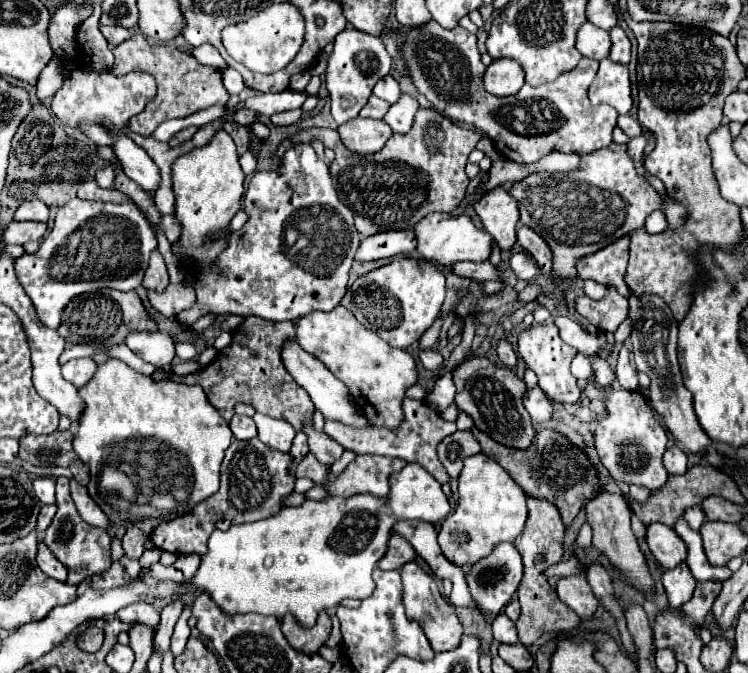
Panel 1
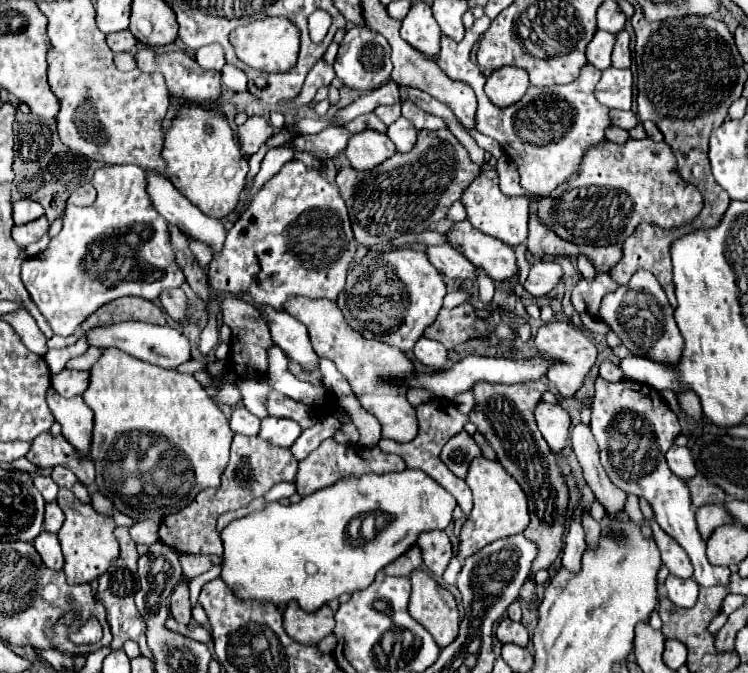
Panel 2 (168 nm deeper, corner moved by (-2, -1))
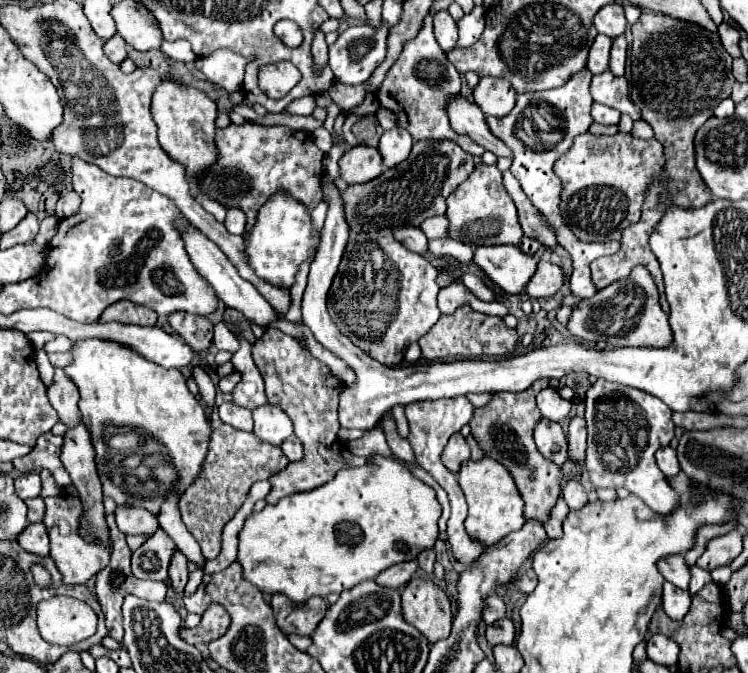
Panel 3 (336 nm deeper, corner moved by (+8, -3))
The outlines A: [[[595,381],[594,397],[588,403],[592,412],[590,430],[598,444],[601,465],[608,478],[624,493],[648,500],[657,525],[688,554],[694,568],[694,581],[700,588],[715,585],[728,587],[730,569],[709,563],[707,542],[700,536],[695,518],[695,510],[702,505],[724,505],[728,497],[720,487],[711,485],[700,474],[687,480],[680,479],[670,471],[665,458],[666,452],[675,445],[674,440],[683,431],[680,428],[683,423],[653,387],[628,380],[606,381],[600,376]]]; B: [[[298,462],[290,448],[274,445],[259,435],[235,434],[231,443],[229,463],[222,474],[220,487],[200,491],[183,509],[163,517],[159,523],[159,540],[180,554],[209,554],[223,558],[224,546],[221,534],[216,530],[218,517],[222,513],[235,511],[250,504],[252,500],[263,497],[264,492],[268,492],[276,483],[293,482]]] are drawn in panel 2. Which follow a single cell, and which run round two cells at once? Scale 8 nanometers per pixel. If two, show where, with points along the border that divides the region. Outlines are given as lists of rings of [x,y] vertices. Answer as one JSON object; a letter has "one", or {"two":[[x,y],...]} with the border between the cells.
{"A":{"two":[[687,480],[686,485],[694,510]]},"B":"one"}

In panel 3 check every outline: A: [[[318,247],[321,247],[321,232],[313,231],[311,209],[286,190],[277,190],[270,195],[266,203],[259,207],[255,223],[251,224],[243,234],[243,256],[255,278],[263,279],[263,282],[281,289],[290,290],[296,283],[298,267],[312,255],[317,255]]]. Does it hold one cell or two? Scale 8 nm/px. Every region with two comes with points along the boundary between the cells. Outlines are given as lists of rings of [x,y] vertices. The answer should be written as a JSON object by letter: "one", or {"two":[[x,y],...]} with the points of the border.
{"A":"one"}

